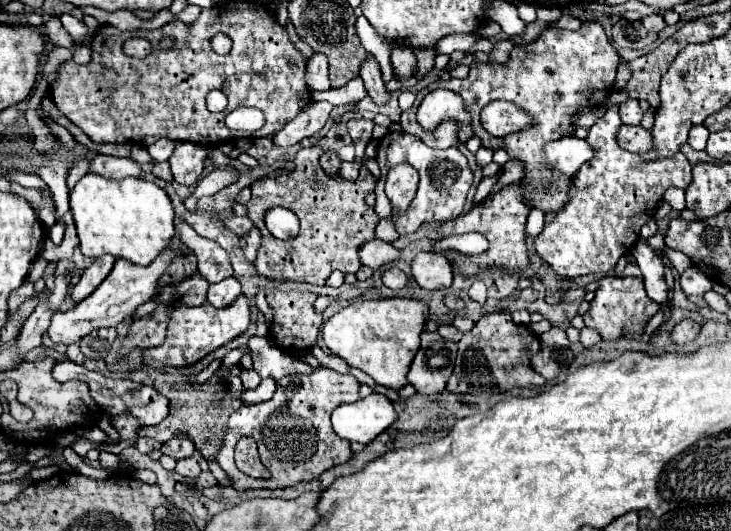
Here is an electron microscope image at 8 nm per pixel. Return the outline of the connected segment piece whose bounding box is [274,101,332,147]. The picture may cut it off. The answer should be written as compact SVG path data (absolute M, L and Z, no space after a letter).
M326 101L308 103L284 129L280 129L276 133L274 145L290 147L290 145L300 143L306 137L312 137L314 133L318 133L326 125L330 111L332 111L332 105Z

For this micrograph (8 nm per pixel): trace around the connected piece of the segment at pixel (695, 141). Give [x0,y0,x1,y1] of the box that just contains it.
[688,125,709,151]

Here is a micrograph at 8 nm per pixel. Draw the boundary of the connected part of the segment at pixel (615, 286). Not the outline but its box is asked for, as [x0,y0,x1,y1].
[584,277,658,341]

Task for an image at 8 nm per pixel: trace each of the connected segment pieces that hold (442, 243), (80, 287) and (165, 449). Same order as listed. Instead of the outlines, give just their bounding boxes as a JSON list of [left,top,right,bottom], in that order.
[[432,233,488,255],[70,255,114,303],[160,439,194,461]]

